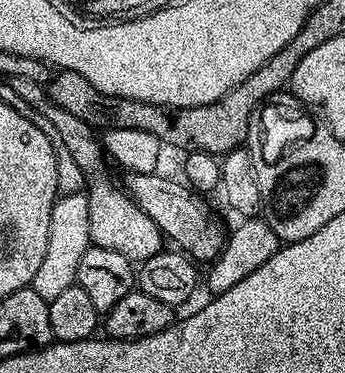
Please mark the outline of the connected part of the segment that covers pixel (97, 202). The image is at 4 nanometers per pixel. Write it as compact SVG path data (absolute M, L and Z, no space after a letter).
M97 181L88 186L89 210L91 216L89 223L89 240L99 247L107 247L107 251L119 251L119 255L123 255L127 260L134 263L140 263L151 259L151 255L162 252L163 234L161 228L155 223L155 219L151 219L151 215L144 213L142 209L130 199L129 194L125 192L120 184L112 185L109 181Z

